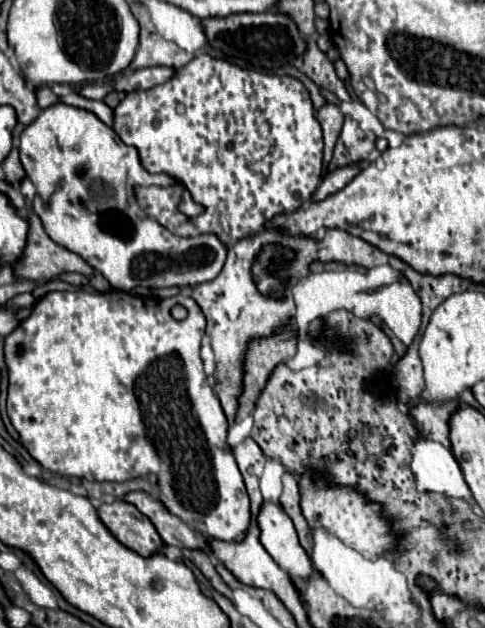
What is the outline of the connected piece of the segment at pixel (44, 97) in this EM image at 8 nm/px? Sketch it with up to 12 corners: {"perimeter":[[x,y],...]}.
{"perimeter":[[37,87],[37,105],[45,109],[57,103],[57,97],[47,87]]}

